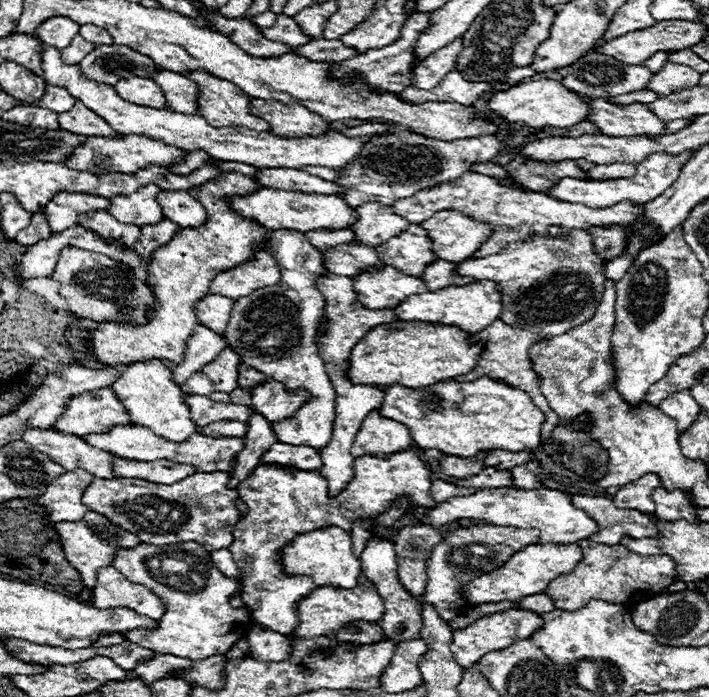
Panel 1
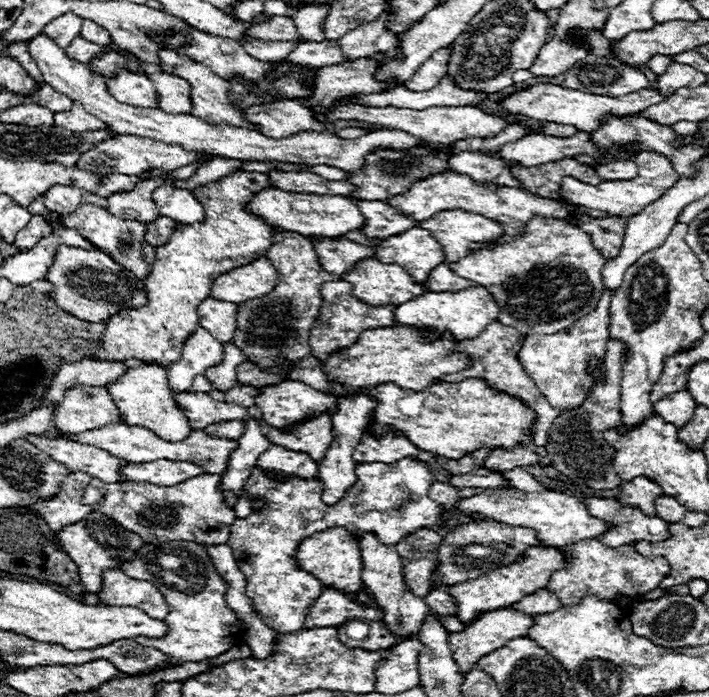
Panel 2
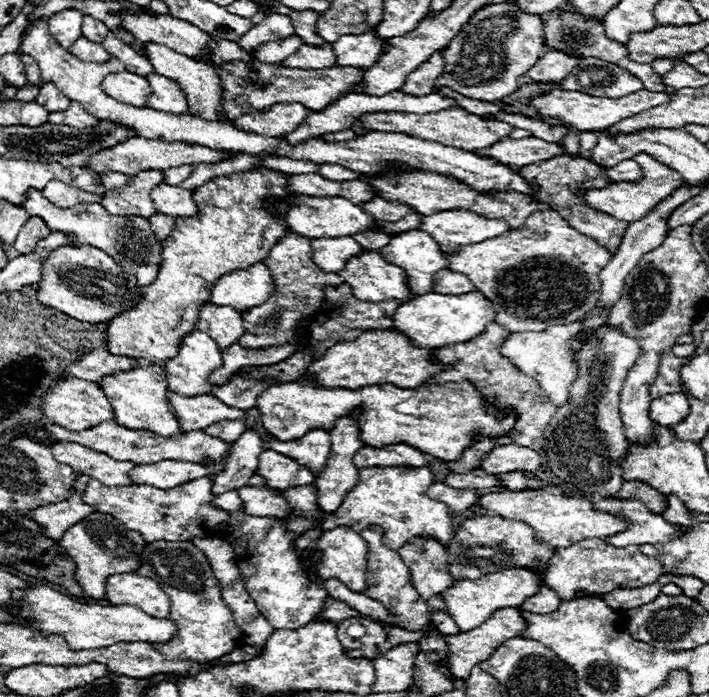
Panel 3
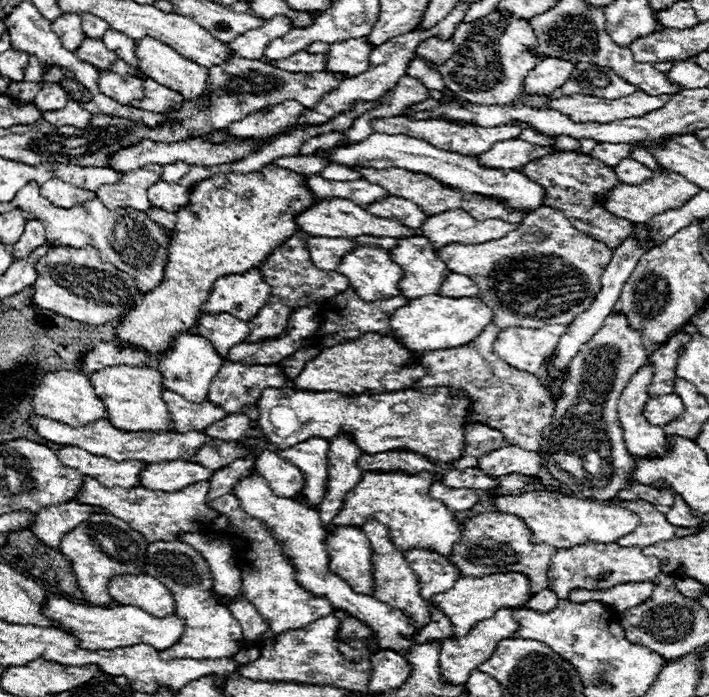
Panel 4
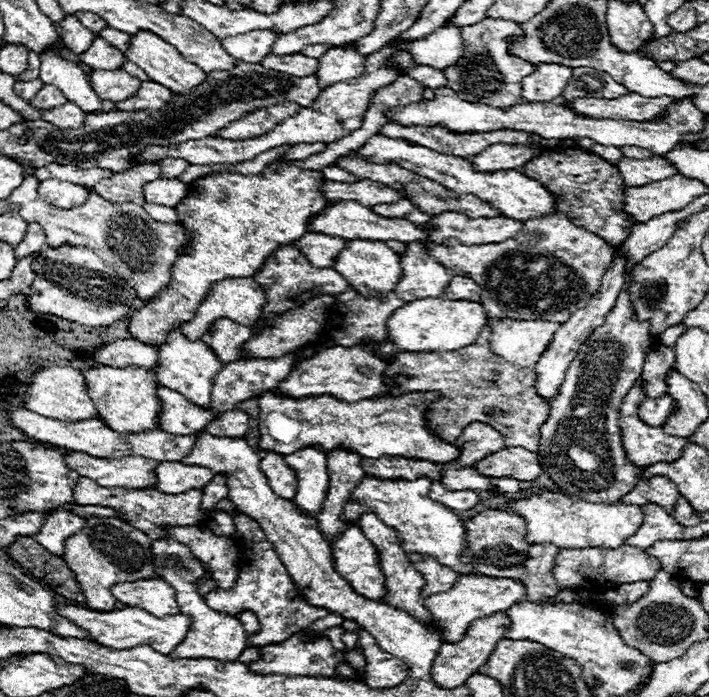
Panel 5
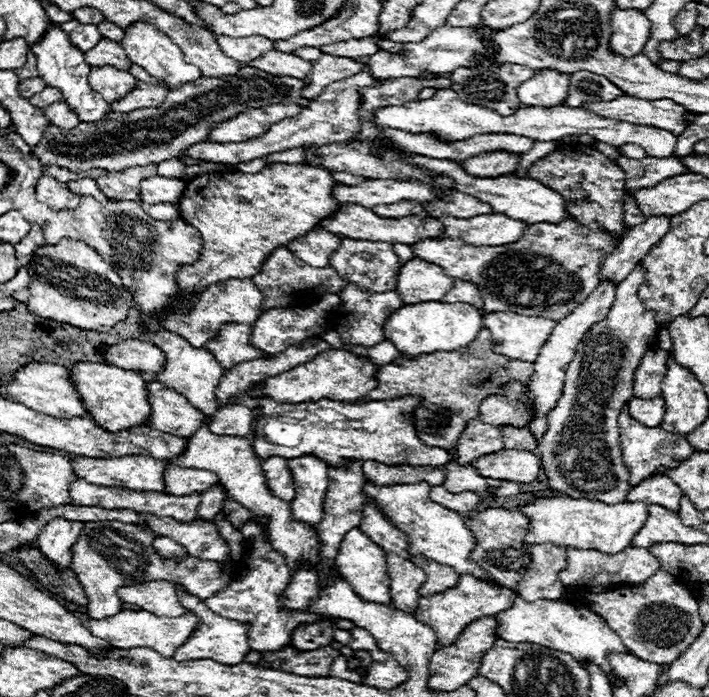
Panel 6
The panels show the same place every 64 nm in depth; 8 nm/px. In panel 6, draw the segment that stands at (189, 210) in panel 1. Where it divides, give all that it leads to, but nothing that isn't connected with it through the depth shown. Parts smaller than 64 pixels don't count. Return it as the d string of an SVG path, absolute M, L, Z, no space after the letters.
M150 176L140 184L140 200L148 204L160 202L180 202L182 190L186 184L182 180L164 178L164 176Z

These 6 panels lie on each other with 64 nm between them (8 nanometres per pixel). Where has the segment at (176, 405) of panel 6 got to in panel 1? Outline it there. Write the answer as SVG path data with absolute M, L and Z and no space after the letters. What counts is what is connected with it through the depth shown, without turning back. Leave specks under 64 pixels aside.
M186 394L186 404L190 408L190 416L196 426L206 426L218 420L240 420L246 422L254 412L248 406L238 406L230 402L214 402L208 396Z

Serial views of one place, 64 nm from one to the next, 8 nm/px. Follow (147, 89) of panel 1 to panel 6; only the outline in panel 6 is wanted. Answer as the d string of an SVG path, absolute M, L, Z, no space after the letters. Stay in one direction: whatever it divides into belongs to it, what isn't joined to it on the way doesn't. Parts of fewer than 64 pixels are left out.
M94 66L90 70L90 86L102 94L102 98L110 104L118 98L124 98L134 86L136 86L136 78L130 72L118 70L114 66Z

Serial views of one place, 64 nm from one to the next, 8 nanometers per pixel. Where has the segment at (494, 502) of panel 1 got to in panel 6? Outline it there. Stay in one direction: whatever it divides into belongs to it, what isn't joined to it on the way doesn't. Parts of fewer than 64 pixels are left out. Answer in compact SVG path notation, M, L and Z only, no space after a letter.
M566 496L538 498L530 506L520 508L522 514L530 518L530 530L526 534L528 544L560 544L566 548L598 550L602 554L618 554L620 550L632 546L632 538L640 532L648 518L648 506L644 502L622 502L622 504L602 504L590 500L572 500Z

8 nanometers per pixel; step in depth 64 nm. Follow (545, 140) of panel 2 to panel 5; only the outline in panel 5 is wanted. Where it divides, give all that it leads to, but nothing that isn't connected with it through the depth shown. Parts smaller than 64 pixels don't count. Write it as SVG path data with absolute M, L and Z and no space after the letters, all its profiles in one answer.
M490 146L482 154L472 158L474 170L478 172L498 172L498 170L520 170L528 160L538 156L534 148L524 146Z

